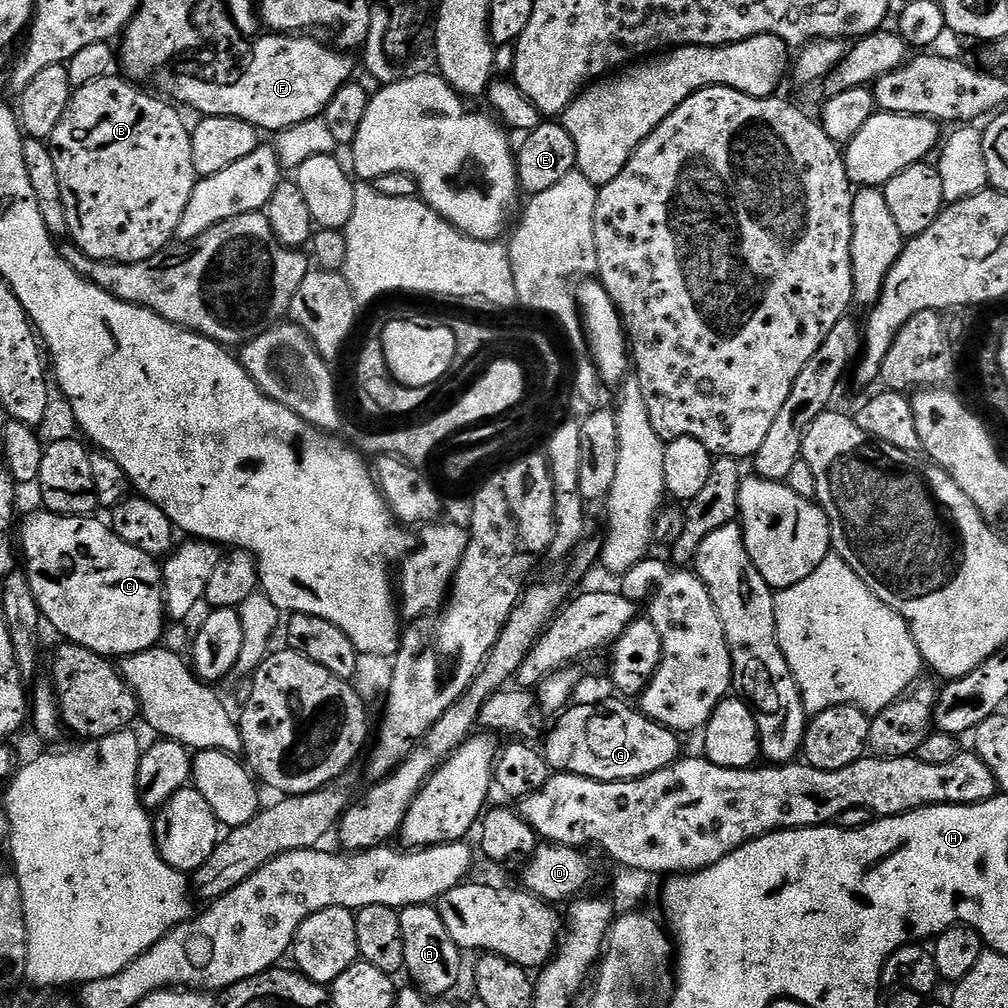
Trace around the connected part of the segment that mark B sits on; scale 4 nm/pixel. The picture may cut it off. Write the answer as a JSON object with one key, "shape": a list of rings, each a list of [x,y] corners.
{"shape":[[[116,74],[103,76],[98,78],[98,82],[90,82],[73,91],[72,100],[66,106],[62,122],[58,122],[50,138],[50,147],[54,154],[54,170],[58,170],[58,186],[62,186],[62,206],[66,210],[68,236],[71,243],[77,244],[90,258],[107,260],[110,264],[129,264],[149,260],[151,256],[164,251],[173,243],[176,227],[180,225],[182,214],[190,202],[190,194],[194,194],[198,177],[194,170],[194,158],[190,158],[192,134],[189,125],[184,125],[184,120],[180,117],[181,109],[173,106],[167,99],[159,100],[158,97],[143,92],[140,89],[143,87],[137,86],[131,79],[117,76]]]}

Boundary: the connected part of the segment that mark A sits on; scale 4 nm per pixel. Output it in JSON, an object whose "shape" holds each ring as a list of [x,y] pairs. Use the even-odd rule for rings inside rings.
{"shape":[[[415,904],[409,908],[399,909],[402,922],[402,942],[406,946],[404,972],[412,975],[411,983],[426,996],[444,998],[448,991],[460,980],[460,956],[462,950],[450,938],[442,918],[438,918],[432,904]]]}

